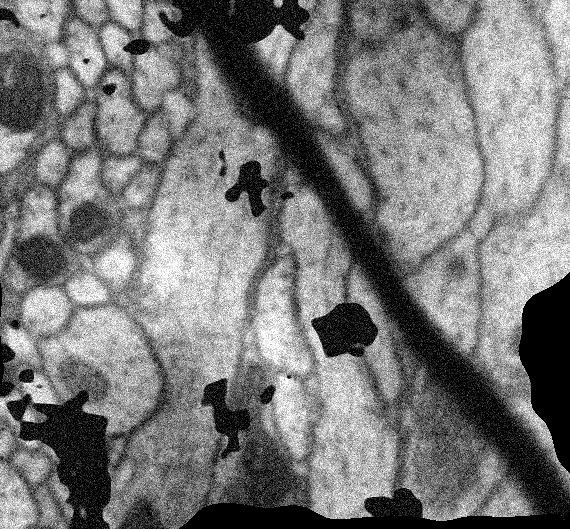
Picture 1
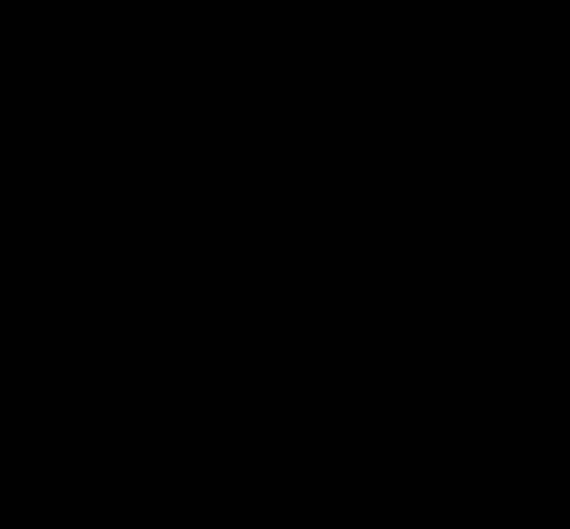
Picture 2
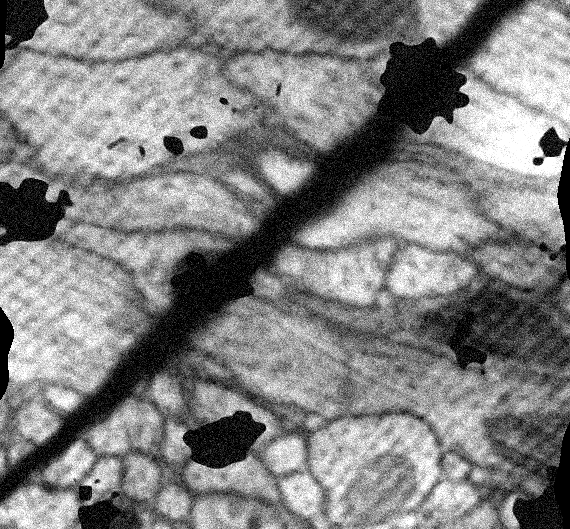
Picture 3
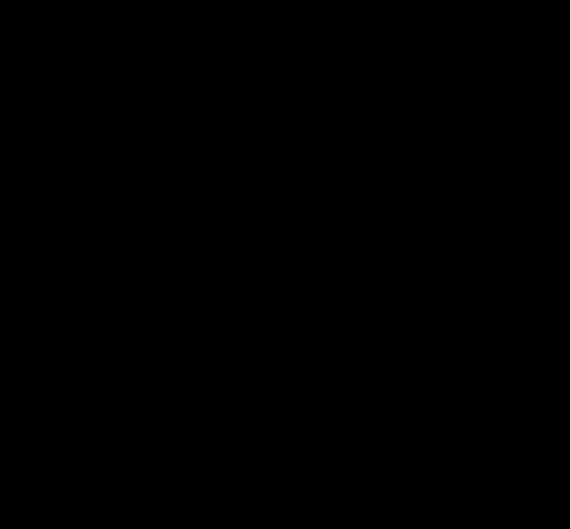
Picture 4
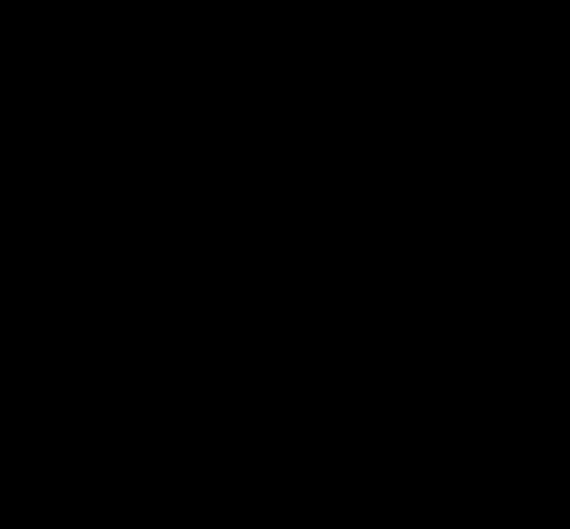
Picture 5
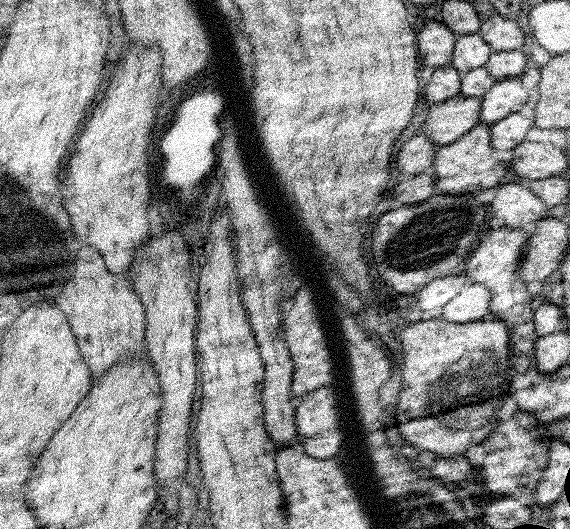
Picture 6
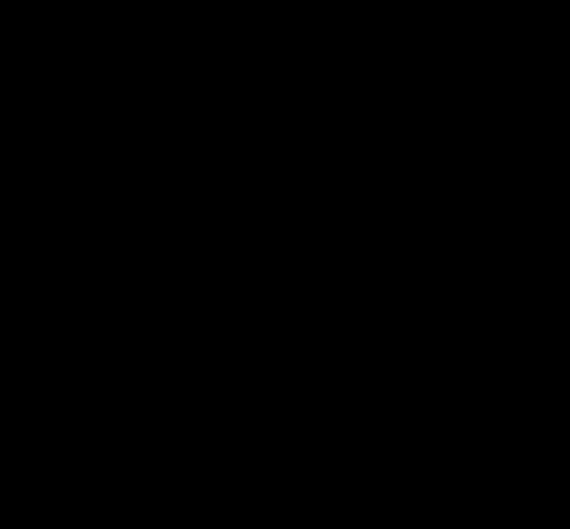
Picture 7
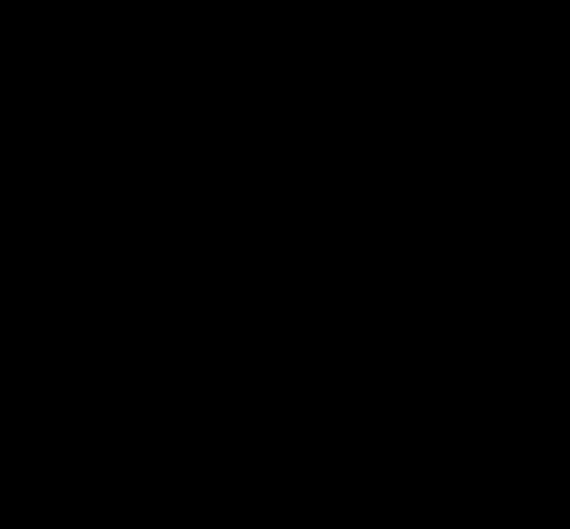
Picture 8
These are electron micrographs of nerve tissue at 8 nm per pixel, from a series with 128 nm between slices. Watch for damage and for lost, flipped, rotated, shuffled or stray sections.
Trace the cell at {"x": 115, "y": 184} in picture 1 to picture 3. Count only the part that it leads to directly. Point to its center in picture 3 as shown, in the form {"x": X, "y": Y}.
{"x": 177, "y": 444}

